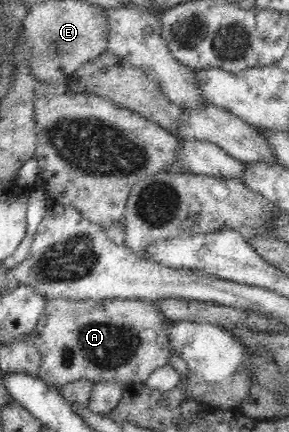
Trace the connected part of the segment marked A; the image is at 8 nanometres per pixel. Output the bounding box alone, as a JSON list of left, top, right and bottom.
[31,299,176,390]

